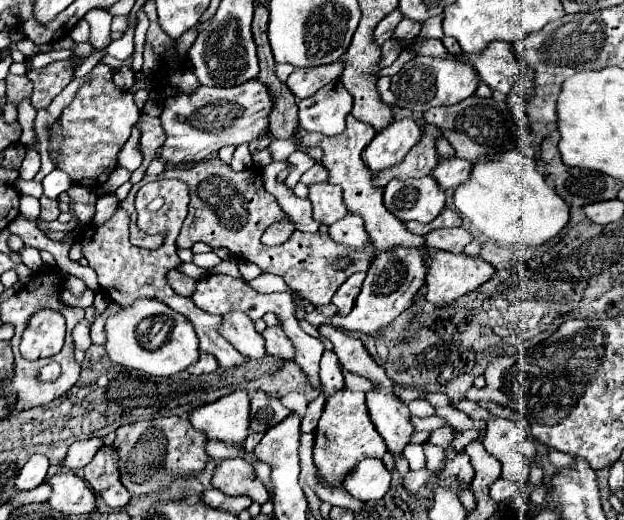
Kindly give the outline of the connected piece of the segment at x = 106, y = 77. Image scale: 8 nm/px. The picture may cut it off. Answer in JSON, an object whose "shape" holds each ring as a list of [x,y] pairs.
{"shape":[[[97,63],[93,71],[89,73],[89,79],[83,83],[83,87],[75,93],[73,101],[63,109],[61,117],[51,125],[49,135],[49,155],[55,161],[57,169],[65,171],[73,183],[83,183],[85,187],[95,187],[97,184],[104,184],[109,175],[119,167],[117,165],[117,153],[127,143],[131,135],[131,127],[137,123],[139,111],[133,103],[133,93],[115,87],[113,83],[113,71],[105,63]]]}

